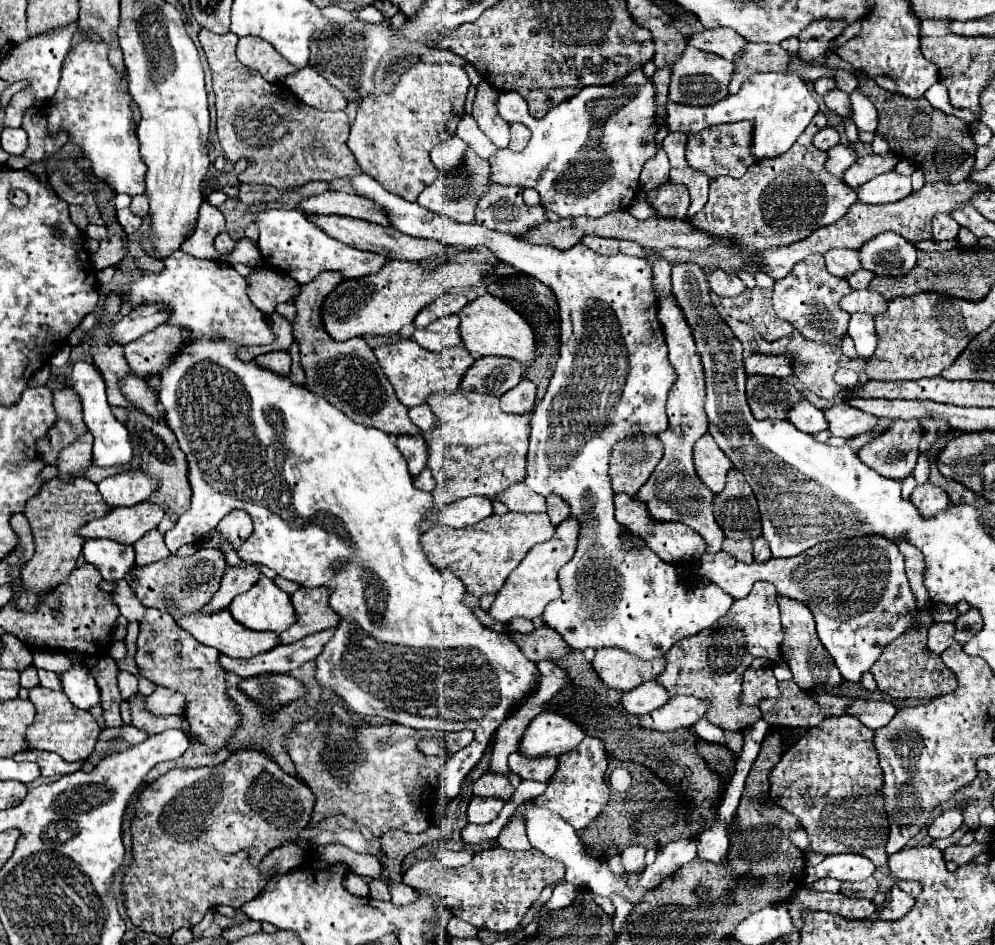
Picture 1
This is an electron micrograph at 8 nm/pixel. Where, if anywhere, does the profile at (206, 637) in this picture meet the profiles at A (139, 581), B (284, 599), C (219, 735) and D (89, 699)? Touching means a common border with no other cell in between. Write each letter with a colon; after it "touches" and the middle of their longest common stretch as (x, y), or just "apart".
A: touches (190, 613)
B: touches (247, 627)
C: touches (194, 636)
D: apart

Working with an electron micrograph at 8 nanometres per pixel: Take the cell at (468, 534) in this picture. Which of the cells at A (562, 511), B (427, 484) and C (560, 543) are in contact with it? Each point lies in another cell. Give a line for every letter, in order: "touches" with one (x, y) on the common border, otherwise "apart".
A: touches (550, 520)
B: apart
C: touches (524, 557)

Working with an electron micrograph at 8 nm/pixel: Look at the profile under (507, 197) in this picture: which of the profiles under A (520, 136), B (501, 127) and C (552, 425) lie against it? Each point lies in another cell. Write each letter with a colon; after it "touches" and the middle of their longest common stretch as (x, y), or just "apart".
A: apart
B: apart
C: touches (497, 230)

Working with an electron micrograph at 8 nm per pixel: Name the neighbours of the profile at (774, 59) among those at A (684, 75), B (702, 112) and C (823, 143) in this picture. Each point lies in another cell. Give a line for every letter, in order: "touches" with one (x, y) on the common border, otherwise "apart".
A: touches (731, 78)
B: touches (759, 73)
C: apart

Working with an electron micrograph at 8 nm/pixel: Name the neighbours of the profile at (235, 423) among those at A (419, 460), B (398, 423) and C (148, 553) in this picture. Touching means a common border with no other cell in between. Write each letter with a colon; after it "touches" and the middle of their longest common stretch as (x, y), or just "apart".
A: touches (403, 457)
B: touches (346, 414)
C: touches (165, 544)

